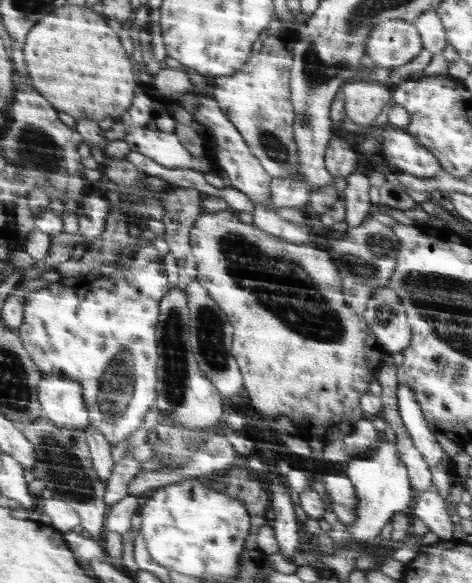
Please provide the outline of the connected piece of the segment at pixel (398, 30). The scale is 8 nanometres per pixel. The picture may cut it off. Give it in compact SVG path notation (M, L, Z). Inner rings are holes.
M403 19L378 22L366 41L366 54L378 68L404 66L422 53L420 36L413 22Z

